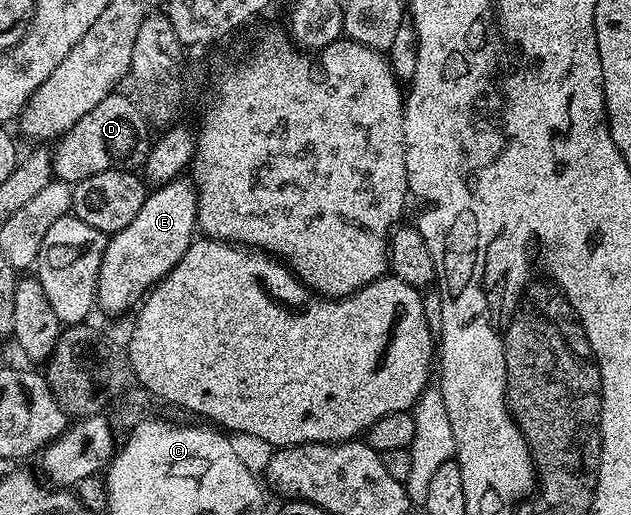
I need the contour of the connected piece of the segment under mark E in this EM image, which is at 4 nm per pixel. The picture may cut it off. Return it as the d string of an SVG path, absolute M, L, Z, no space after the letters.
M180 178L148 191L145 206L141 206L137 218L108 239L95 295L98 311L111 316L127 312L131 307L132 311L167 272L181 262L185 250L189 250L197 236L197 198L194 187L185 180Z

